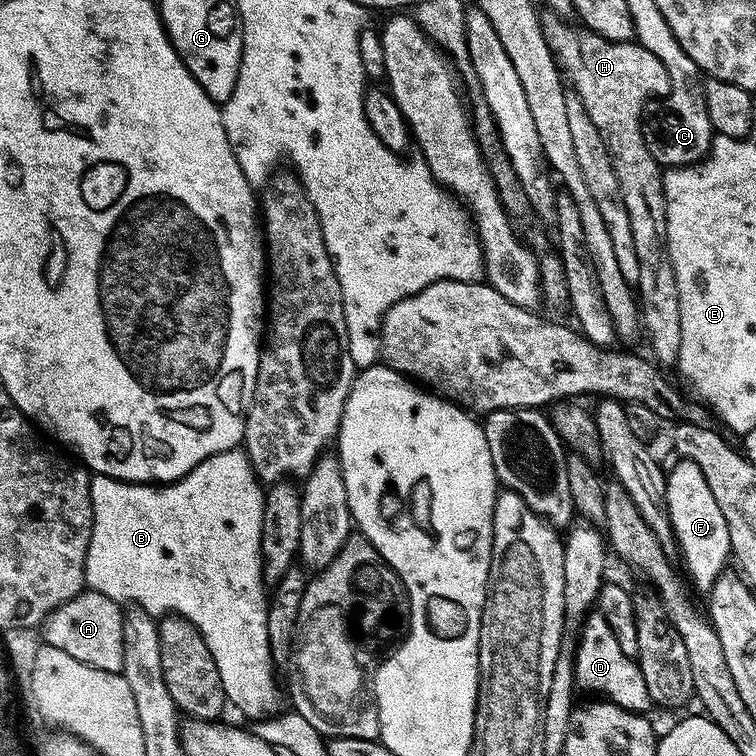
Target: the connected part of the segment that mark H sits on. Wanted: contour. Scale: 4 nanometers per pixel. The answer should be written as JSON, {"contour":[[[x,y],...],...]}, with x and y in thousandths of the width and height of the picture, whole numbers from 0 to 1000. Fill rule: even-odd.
{"contour":[[[734,19],[718,22],[721,53],[730,66],[739,86],[739,93],[749,102],[750,110],[780,151],[780,157],[791,169],[796,187],[802,190],[807,209],[811,212],[812,226],[817,233],[823,251],[824,266],[828,267],[829,282],[833,286],[835,308],[839,310],[840,335],[844,336],[844,373],[839,377],[844,388],[844,401],[849,409],[849,437],[857,444],[857,455],[862,459],[860,471],[869,483],[893,483],[899,475],[902,458],[902,410],[897,410],[897,368],[892,368],[892,352],[884,335],[881,315],[881,262],[878,261],[878,235],[874,218],[860,204],[854,193],[852,171],[854,152],[852,142],[857,132],[866,127],[882,128],[886,119],[886,98],[881,98],[881,87],[862,70],[858,63],[845,56],[807,56],[790,42],[779,42],[771,34],[763,34],[750,25]]]}

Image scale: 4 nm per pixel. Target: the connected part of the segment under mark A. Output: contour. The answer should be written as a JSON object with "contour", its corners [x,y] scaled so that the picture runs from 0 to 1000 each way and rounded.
{"contour":[[[112,780],[93,791],[82,802],[77,802],[57,823],[58,852],[71,854],[93,870],[103,870],[103,876],[114,876],[114,881],[124,881],[124,886],[163,890],[161,828],[165,806],[155,795],[140,791],[140,786]]]}

